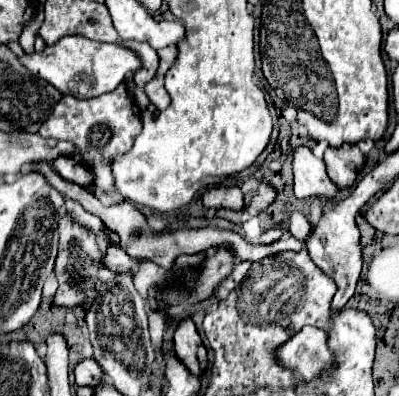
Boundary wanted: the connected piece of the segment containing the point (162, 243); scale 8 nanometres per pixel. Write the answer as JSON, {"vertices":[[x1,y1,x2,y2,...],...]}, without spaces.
{"vertices":[[31,165,31,169,35,173,43,173,43,177,47,177,47,183,55,189,59,189,59,193,63,193,63,197,69,197,73,201,79,201,83,205,85,211,97,215,115,235,119,235,119,245,123,247,123,251,135,259,149,259,157,265,161,265,163,269,171,269,175,257,183,255,183,253,199,253,199,251,205,251,209,247,217,247,217,245,225,245,229,243,235,251,235,255,239,259,247,259,247,261,261,261,269,255,275,255,275,253,281,253,281,251,301,251,301,243,293,237,289,239,279,239,275,243,269,243,269,245,253,245,253,243,247,243,237,231,231,231,231,229,219,229,219,227,199,227,199,229,179,229,179,231,155,231,151,229,151,225,147,223,145,215,135,209,131,203,119,203,119,205,103,205,99,201,97,195,93,195,89,189,83,189,81,185,73,185,71,181,63,179,57,175,57,171,51,169,51,165]]}

